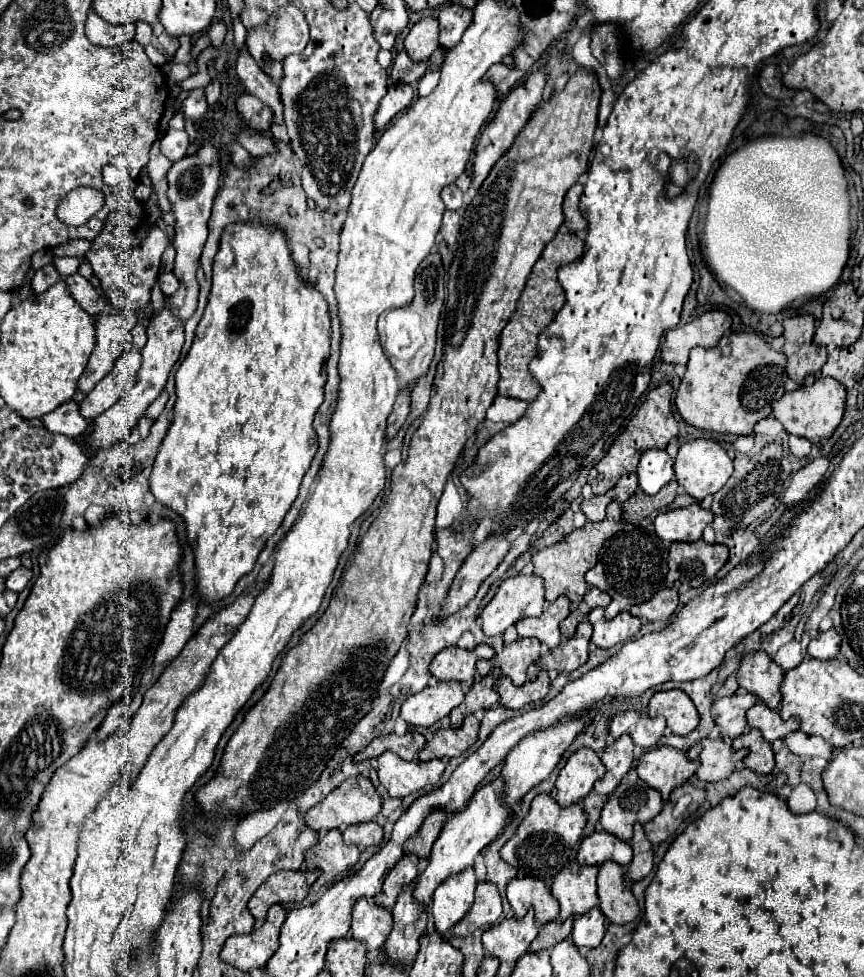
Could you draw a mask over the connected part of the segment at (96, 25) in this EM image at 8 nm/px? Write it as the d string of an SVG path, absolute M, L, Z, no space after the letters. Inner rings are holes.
M92 9L88 13L86 19L86 35L94 45L100 47L118 47L126 41L132 41L136 33L136 27L132 25L108 25L106 21L102 21L102 17L98 17Z

